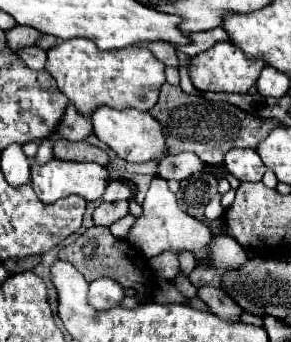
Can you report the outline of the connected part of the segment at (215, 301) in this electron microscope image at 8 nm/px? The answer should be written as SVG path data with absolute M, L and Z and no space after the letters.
M207 285L199 287L197 297L201 301L205 301L217 317L223 317L229 321L239 321L239 315L243 313L243 309L239 309L239 305L235 305L235 301L231 301L231 297L219 287L207 287Z

